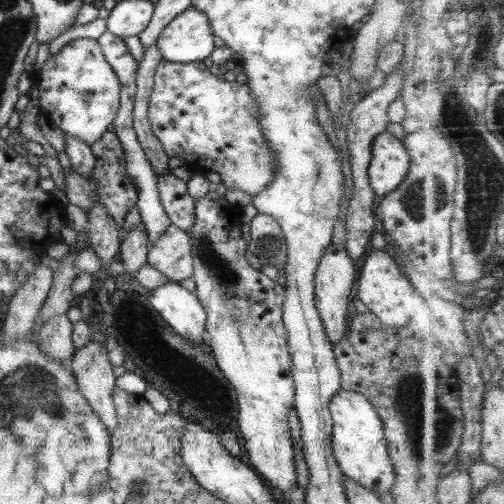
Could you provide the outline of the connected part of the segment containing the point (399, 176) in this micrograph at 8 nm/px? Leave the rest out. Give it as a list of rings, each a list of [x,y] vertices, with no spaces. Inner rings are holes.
[[[394,129],[377,134],[372,143],[369,164],[369,183],[378,196],[396,190],[408,174],[411,158],[403,145],[401,135]]]

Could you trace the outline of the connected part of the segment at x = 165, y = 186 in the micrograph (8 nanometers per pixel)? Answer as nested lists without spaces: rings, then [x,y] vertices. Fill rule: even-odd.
[[[172,171],[158,174],[160,200],[171,224],[189,232],[195,223],[195,204],[187,191],[187,182],[178,179]]]

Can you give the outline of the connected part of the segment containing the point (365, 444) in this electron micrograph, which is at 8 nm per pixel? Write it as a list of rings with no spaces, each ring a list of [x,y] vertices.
[[[341,389],[329,402],[333,420],[332,446],[343,476],[374,494],[391,492],[395,483],[395,468],[389,457],[384,423],[371,402],[363,394]]]

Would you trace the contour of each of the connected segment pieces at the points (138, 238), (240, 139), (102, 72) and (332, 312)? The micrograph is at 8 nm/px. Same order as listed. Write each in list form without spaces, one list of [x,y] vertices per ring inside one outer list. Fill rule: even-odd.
[[[142,223],[128,231],[119,249],[122,265],[128,275],[136,275],[136,272],[147,264],[150,244],[152,243],[149,241]]]
[[[162,59],[156,72],[154,73],[154,86],[152,87],[152,94],[150,95],[149,107],[147,110],[148,118],[153,130],[154,136],[160,139],[165,153],[169,158],[179,158],[188,164],[191,164],[195,159],[200,160],[204,164],[204,168],[209,171],[218,172],[221,176],[221,183],[226,186],[227,189],[243,190],[250,194],[253,198],[259,190],[265,189],[269,182],[275,177],[273,176],[273,168],[275,167],[275,154],[269,147],[269,144],[265,141],[260,128],[259,112],[257,112],[257,100],[251,95],[247,82],[238,84],[236,81],[227,81],[226,79],[218,79],[215,75],[210,73],[210,69],[201,62],[192,62],[189,64],[182,64],[178,62],[170,62]]]
[[[76,38],[57,54],[50,53],[35,77],[41,113],[65,134],[92,146],[113,124],[120,104],[121,84],[97,40]]]
[[[332,244],[324,257],[320,259],[316,270],[315,286],[315,306],[320,315],[320,321],[324,325],[324,332],[329,341],[339,347],[350,329],[346,325],[348,318],[348,304],[350,304],[350,294],[354,288],[354,281],[358,278],[355,260],[352,260],[346,251],[345,244]]]

